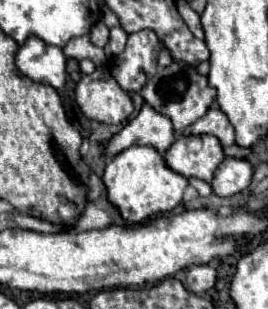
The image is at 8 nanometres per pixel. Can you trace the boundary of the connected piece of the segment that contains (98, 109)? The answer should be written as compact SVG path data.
M107 67L83 75L75 89L75 99L85 117L101 123L123 123L133 113L131 97L119 87Z

